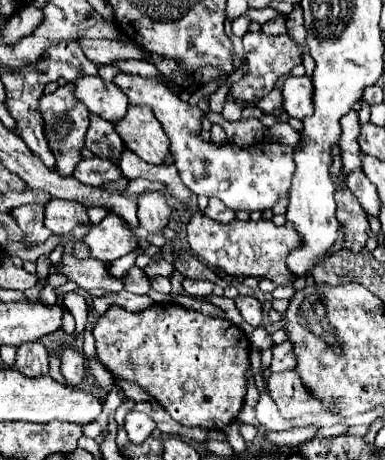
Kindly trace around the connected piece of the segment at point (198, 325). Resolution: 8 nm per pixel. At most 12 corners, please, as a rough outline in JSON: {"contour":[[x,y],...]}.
{"contour":[[173,302],[111,306],[101,364],[183,426],[243,408],[249,340]]}

